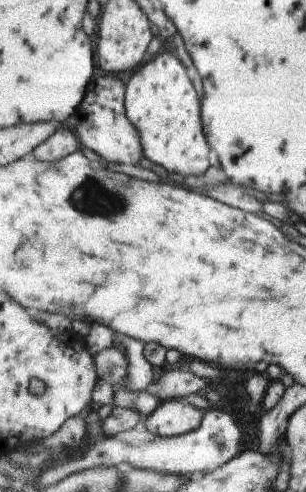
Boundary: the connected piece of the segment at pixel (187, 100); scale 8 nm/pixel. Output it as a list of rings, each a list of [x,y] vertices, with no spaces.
[[[163,51],[163,53],[156,54],[155,57],[148,63],[144,64],[139,70],[135,71],[128,79],[126,83],[126,110],[129,119],[135,124],[135,127],[139,130],[140,136],[144,143],[144,150],[147,151],[145,157],[149,157],[149,160],[155,162],[157,165],[165,167],[166,171],[171,171],[171,173],[179,173],[179,175],[200,175],[207,173],[207,169],[211,167],[212,159],[209,159],[209,153],[211,153],[210,141],[205,137],[206,133],[203,131],[203,121],[201,121],[201,97],[199,93],[195,91],[193,87],[193,81],[189,79],[187,75],[187,69],[185,65],[179,61],[179,57],[176,53],[169,53],[169,51]]]

